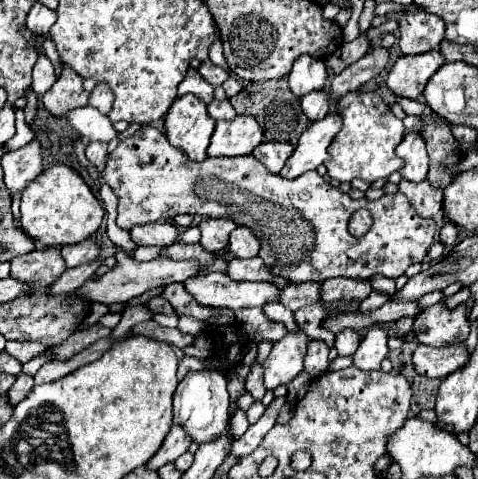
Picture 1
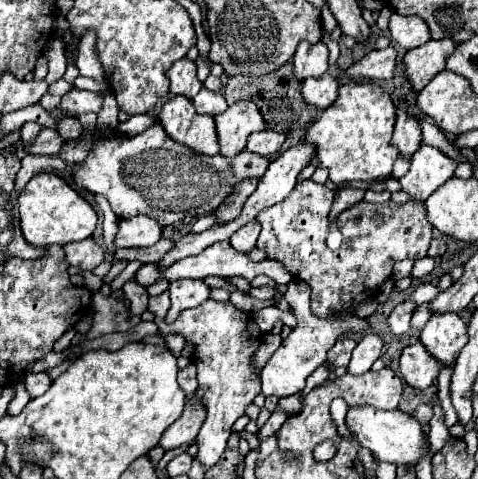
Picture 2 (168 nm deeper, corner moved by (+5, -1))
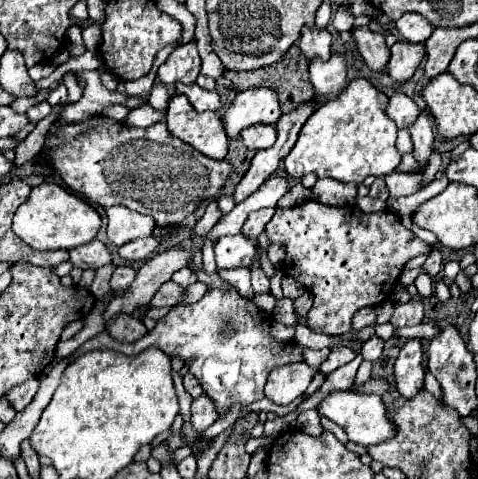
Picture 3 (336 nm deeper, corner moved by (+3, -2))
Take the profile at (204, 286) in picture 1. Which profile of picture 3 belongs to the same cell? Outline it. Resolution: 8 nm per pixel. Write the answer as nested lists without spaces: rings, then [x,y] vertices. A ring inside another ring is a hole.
[[[168,281],[152,297],[150,307],[174,307],[174,305],[180,305],[182,299],[184,299],[184,289],[178,283]]]

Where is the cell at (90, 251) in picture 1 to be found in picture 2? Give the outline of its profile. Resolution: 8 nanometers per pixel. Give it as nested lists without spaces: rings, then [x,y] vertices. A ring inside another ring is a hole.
[[[92,240],[72,242],[70,246],[64,246],[66,260],[72,266],[78,266],[80,270],[94,270],[104,260],[104,250]]]

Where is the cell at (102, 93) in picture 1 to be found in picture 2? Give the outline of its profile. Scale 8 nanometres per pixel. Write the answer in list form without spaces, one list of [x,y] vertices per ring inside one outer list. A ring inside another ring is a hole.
[[[88,30],[84,36],[86,38],[82,38],[82,42],[80,42],[80,52],[78,52],[78,58],[76,58],[76,66],[78,66],[82,76],[102,80],[104,70],[102,70],[102,64],[98,62],[96,44],[94,44],[96,42],[96,32]]]

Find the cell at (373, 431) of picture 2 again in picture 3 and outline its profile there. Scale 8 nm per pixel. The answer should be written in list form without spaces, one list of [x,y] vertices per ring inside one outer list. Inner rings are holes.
[[[332,391],[318,405],[318,413],[334,421],[336,425],[340,425],[346,431],[348,439],[356,445],[368,447],[396,437],[396,425],[390,423],[388,411],[378,395],[356,395],[352,391]]]

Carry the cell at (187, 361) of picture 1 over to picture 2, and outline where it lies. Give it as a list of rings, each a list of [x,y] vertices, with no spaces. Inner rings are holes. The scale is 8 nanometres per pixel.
[[[190,364],[188,368],[184,368],[184,370],[180,370],[180,372],[178,372],[178,384],[180,384],[180,388],[184,390],[184,394],[186,394],[186,396],[192,396],[192,394],[194,394],[194,390],[198,390],[194,364]]]

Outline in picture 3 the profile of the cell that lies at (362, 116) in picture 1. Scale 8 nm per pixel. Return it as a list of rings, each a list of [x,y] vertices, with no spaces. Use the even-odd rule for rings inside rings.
[[[354,79],[338,97],[330,99],[322,107],[318,107],[308,121],[304,123],[300,137],[288,157],[284,159],[286,171],[292,177],[304,177],[308,173],[316,173],[318,177],[330,177],[342,183],[362,183],[366,177],[382,177],[386,173],[396,171],[400,165],[400,153],[396,149],[396,125],[388,115],[384,115],[384,107],[388,107],[388,95],[378,91],[368,79]]]

